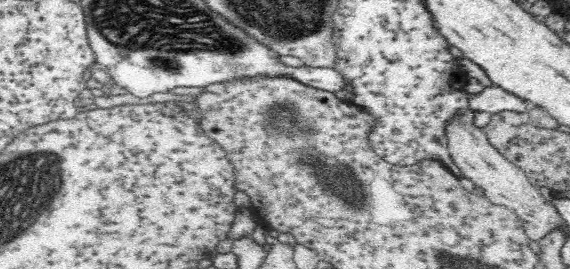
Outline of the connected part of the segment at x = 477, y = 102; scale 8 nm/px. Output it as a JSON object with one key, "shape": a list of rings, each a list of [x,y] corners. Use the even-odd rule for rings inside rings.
{"shape":[[[494,84],[484,87],[478,94],[467,93],[467,97],[470,109],[490,114],[504,111],[529,112],[531,107],[526,100]]]}

